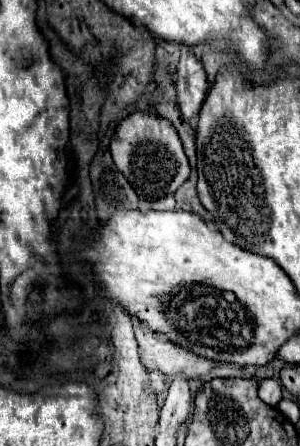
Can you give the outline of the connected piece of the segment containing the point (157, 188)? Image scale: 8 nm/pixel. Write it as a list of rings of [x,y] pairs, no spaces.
[[[135,111],[127,115],[113,139],[111,139],[111,155],[117,169],[127,177],[139,197],[147,201],[157,201],[161,197],[173,195],[173,191],[189,177],[191,167],[187,155],[183,151],[181,139],[173,127],[173,123],[157,113]]]

